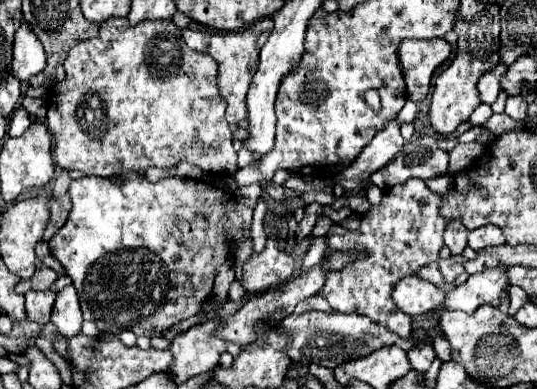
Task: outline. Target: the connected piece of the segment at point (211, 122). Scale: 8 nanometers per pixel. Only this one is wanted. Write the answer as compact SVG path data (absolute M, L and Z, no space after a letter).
M113 17L113 19L105 19L105 23L101 23L99 35L89 39L89 41L81 41L77 43L71 51L69 57L65 59L65 79L61 83L55 85L55 89L51 89L51 103L49 111L47 111L47 121L49 121L49 131L53 133L55 139L55 163L61 169L69 169L69 171L83 171L83 173L91 173L97 177L111 177L119 171L135 171L135 173L143 173L149 167L173 167L177 165L181 159L201 167L207 173L225 177L237 171L237 153L233 149L231 143L231 129L229 123L225 121L225 107L227 103L221 99L219 91L217 91L217 61L213 57L209 57L207 53L199 53L193 51L185 45L183 37L181 37L181 29L175 27L173 21L141 21L137 25L129 25L127 17Z

